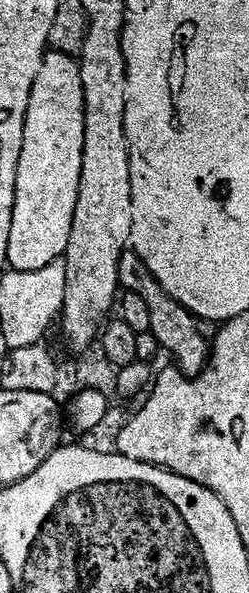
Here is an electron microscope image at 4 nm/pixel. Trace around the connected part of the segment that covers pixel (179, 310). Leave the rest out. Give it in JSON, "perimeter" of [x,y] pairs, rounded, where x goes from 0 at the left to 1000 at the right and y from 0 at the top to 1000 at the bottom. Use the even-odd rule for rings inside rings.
{"perimeter":[[[502,425],[482,440],[482,481],[510,494],[538,499],[570,499],[570,508],[602,519],[602,553],[610,563],[631,570],[647,592],[663,599],[691,597],[691,604],[711,619],[735,624],[743,632],[799,634],[819,629],[843,610],[843,577],[819,572],[819,563],[803,558],[807,545],[787,531],[763,528],[586,452],[586,445],[550,428]]]}

